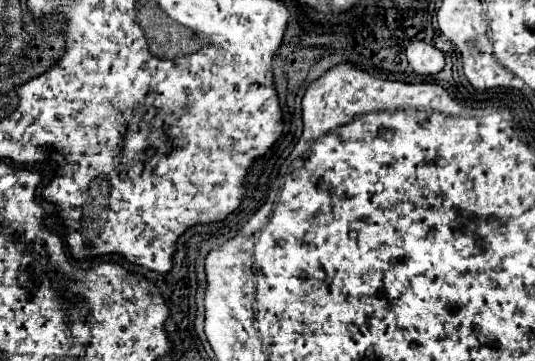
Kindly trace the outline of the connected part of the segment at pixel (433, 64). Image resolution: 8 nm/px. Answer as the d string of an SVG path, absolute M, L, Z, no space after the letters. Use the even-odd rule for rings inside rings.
M412 42L406 48L406 58L408 58L408 64L412 66L412 70L420 76L430 76L444 68L442 52L424 42Z

